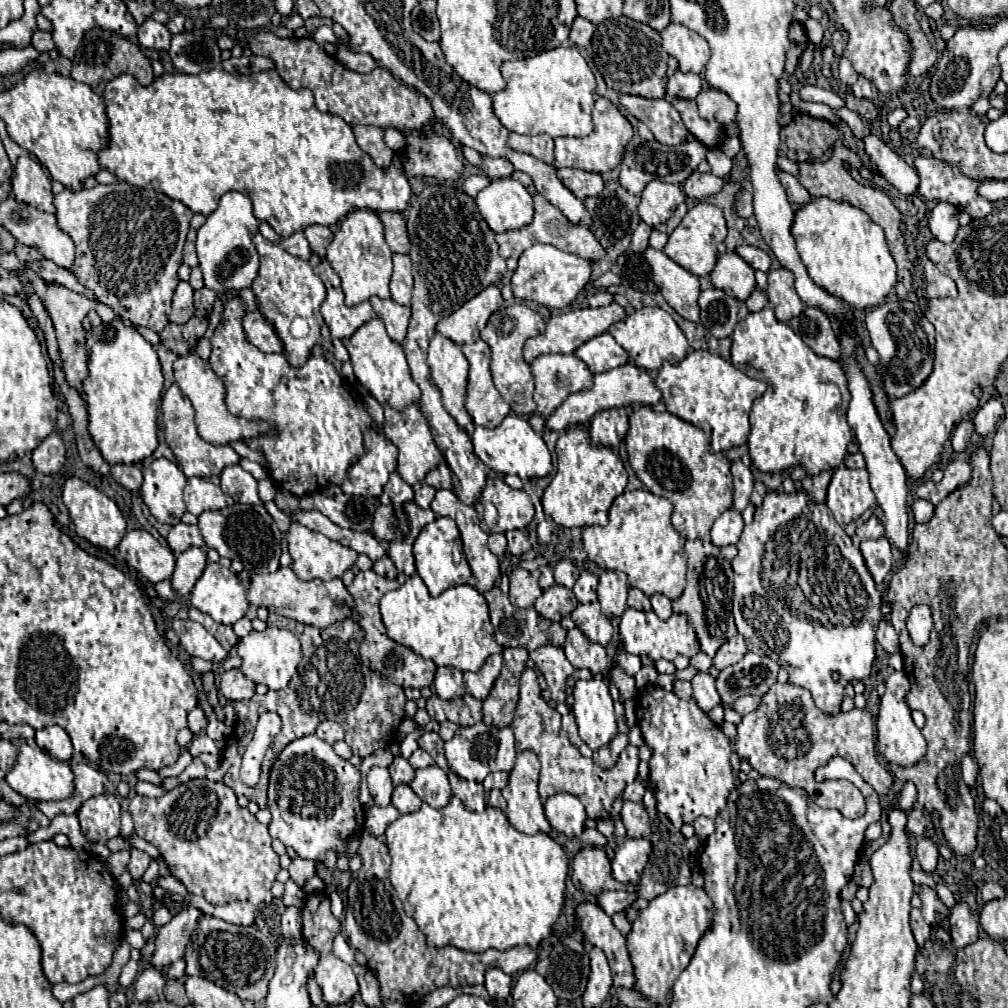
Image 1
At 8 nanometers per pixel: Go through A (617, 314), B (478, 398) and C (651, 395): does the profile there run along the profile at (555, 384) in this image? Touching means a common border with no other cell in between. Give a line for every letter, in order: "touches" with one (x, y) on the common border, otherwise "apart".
A: touches (550, 353)
B: apart
C: touches (572, 393)

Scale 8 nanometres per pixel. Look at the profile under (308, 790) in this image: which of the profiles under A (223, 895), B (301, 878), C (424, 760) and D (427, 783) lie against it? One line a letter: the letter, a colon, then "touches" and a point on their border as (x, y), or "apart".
A: touches (269, 832)
B: touches (307, 859)
C: apart
D: apart

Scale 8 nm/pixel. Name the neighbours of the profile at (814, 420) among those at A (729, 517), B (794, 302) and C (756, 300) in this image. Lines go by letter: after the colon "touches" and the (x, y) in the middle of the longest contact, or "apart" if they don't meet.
A: apart
B: touches (775, 315)
C: touches (759, 310)

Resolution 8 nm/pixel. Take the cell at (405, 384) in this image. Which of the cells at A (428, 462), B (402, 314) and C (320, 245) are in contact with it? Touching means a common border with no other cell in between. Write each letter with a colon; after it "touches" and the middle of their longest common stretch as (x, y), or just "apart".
A: touches (398, 409)
B: touches (387, 332)
C: apart

